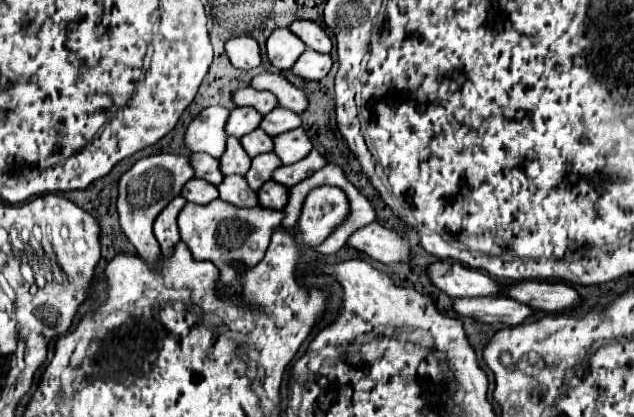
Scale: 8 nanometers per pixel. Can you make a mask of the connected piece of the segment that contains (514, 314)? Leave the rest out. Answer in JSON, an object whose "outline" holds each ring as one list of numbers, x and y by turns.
{"outline":[[504,296,454,298,452,308,458,316,470,316,478,322,508,324,508,326,516,326,534,314,530,306,520,306,520,302,504,300]]}

